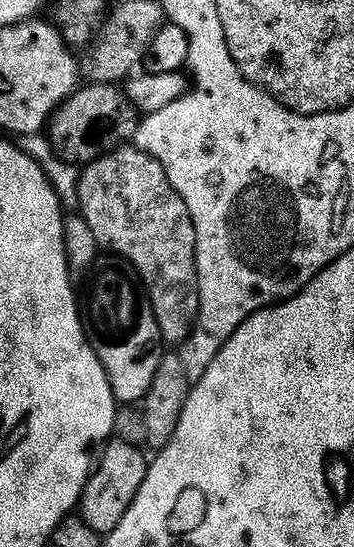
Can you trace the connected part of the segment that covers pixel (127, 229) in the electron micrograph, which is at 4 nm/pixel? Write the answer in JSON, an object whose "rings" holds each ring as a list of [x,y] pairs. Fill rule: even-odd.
{"rings":[[[123,146],[114,152],[109,152],[100,158],[96,158],[91,164],[85,165],[80,173],[81,176],[78,182],[80,215],[88,222],[88,226],[92,226],[92,234],[96,234],[96,242],[107,253],[123,256],[138,271],[138,277],[141,278],[142,286],[146,289],[146,297],[150,299],[150,305],[156,314],[158,335],[162,337],[167,345],[174,344],[174,346],[180,346],[194,333],[194,327],[200,314],[198,263],[196,262],[196,226],[192,222],[192,214],[188,210],[184,198],[180,198],[180,194],[174,189],[172,182],[168,182],[168,174],[164,174],[164,166],[160,166],[160,162],[156,162],[156,158],[152,158],[147,152],[141,152],[139,148],[133,146]]]}

